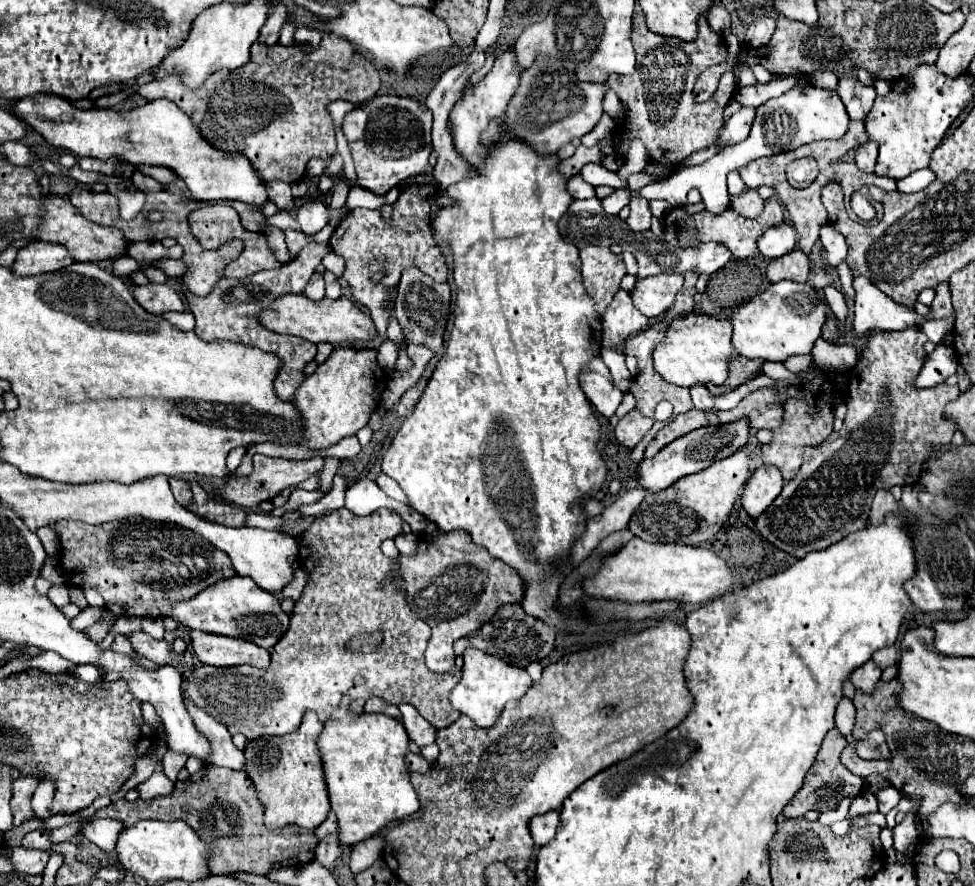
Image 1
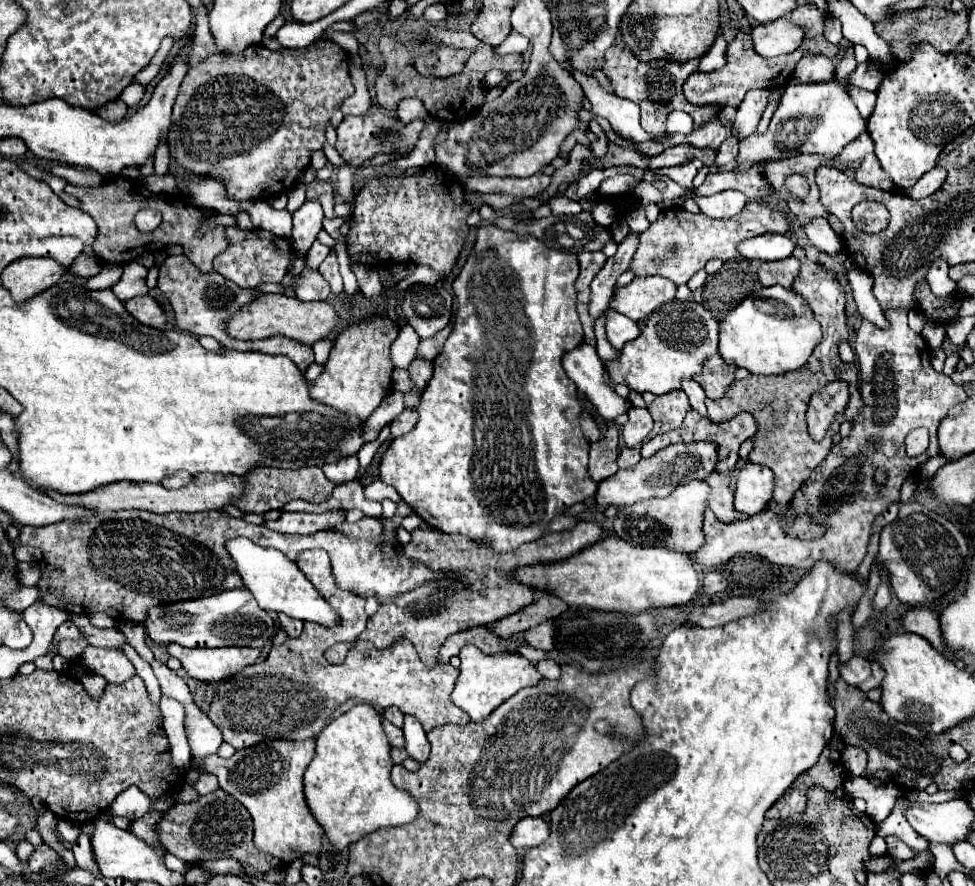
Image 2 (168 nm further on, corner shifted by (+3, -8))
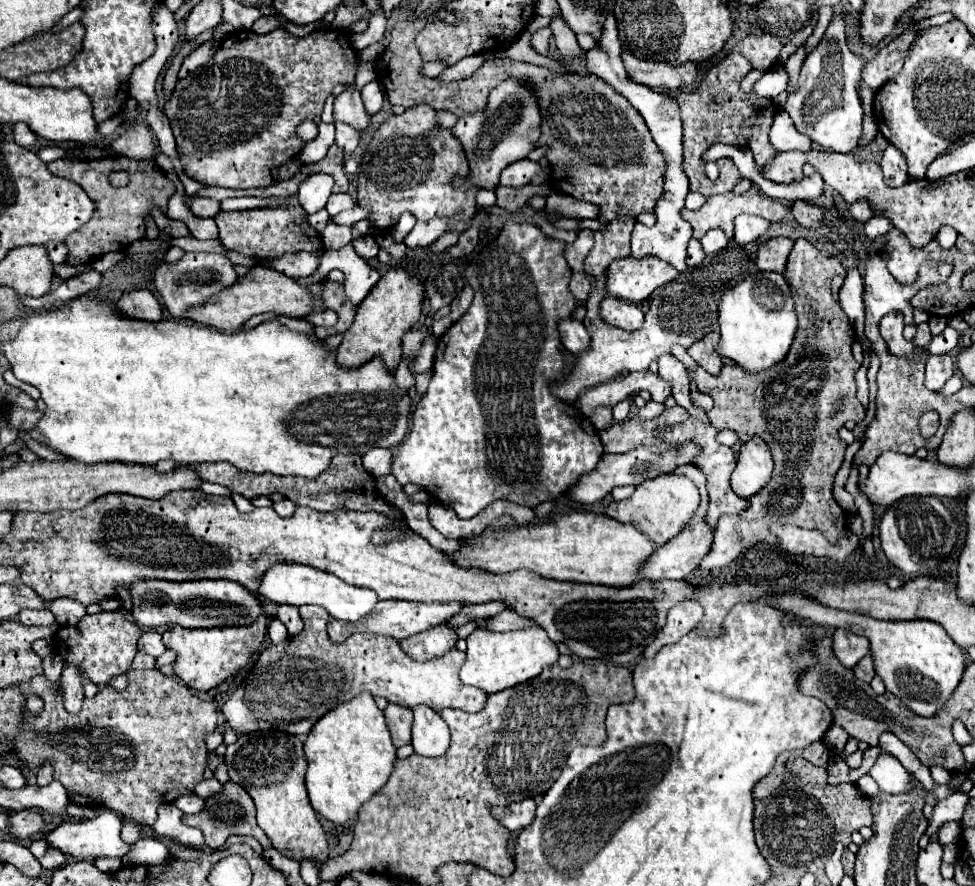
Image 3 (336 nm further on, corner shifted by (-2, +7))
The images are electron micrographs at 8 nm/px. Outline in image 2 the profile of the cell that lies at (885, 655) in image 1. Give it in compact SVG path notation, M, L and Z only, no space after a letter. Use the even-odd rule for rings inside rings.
M871 661L871 665L873 665L873 673L871 673L871 679L867 679L867 681L863 681L861 685L857 685L861 691L869 691L869 689L873 689L873 687L879 687L881 685L881 681L883 681L883 675L885 675L885 671L875 663L875 661Z

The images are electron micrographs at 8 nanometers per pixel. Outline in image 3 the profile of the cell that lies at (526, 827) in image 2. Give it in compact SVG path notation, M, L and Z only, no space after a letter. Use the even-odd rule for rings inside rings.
M528 798L522 802L510 804L508 808L494 808L492 812L496 812L496 818L500 820L500 824L504 824L510 832L520 832L528 824L532 824L536 816L536 802Z

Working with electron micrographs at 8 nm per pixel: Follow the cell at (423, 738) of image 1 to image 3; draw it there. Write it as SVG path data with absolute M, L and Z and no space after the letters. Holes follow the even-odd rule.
M424 704L414 708L412 746L414 752L422 756L440 756L450 746L448 724L432 708L426 708Z

